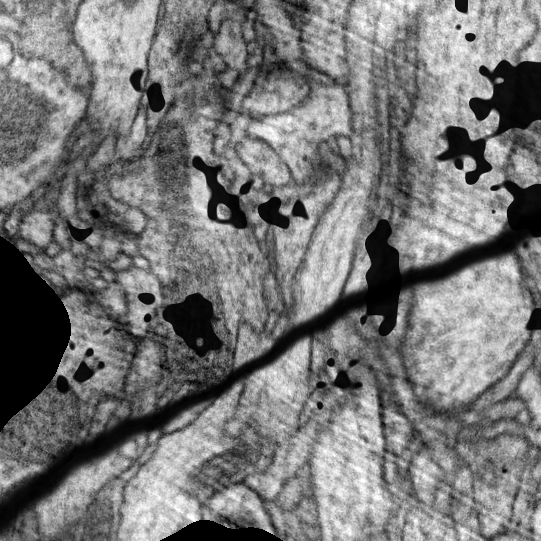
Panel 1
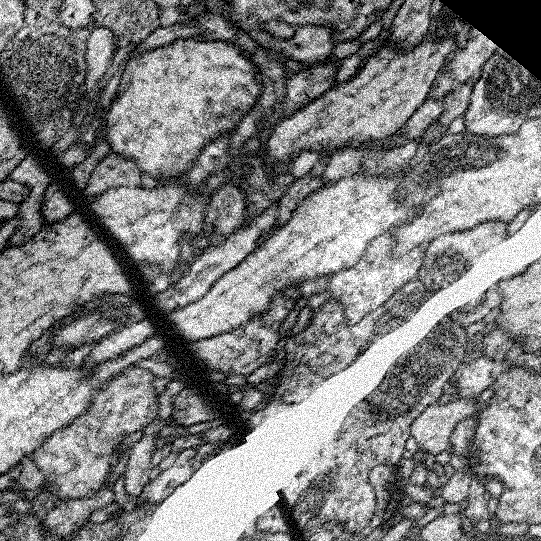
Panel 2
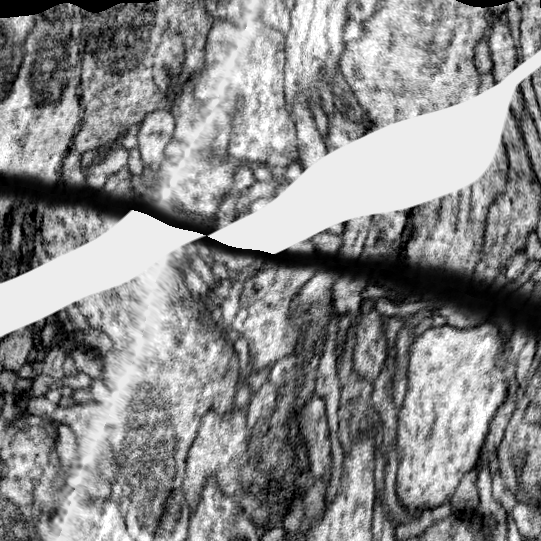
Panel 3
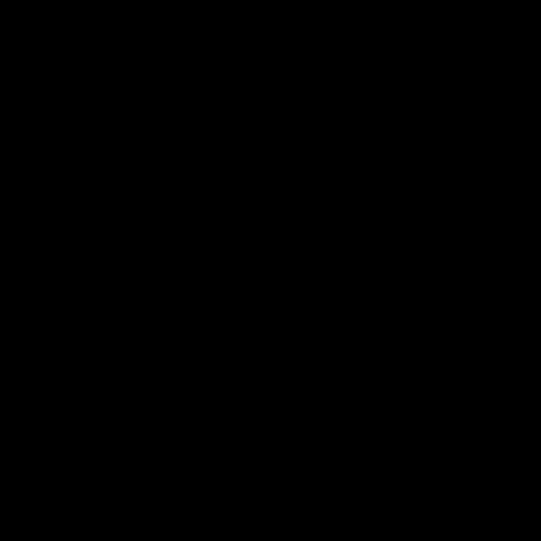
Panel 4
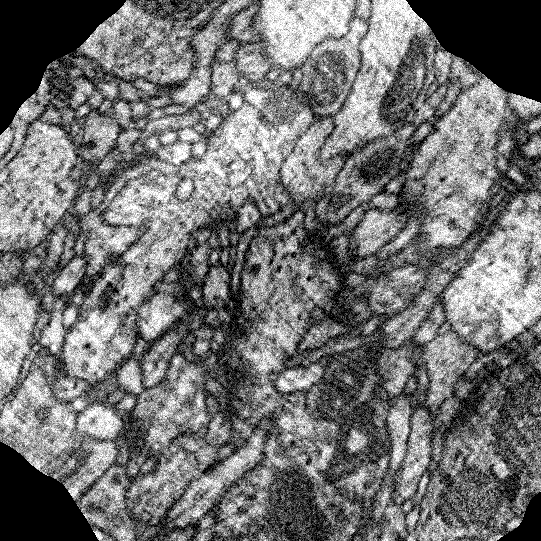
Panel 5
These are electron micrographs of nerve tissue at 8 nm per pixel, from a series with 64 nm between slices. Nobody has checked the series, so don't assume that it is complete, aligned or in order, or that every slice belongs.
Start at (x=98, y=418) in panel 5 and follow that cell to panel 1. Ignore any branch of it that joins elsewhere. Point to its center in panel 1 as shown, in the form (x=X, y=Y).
(x=228, y=42)

